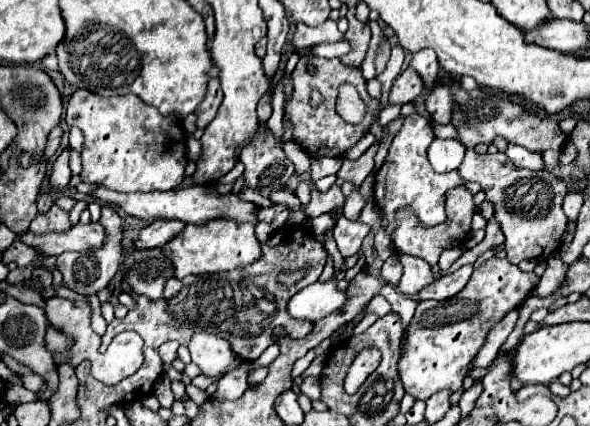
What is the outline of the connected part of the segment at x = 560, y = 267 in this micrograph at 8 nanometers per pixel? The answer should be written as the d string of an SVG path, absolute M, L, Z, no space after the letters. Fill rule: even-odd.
M549 257L547 261L547 271L543 273L541 281L539 281L539 287L535 287L535 295L537 297L547 297L551 293L557 291L557 285L563 283L565 275L569 271L569 265L561 261L561 257Z

